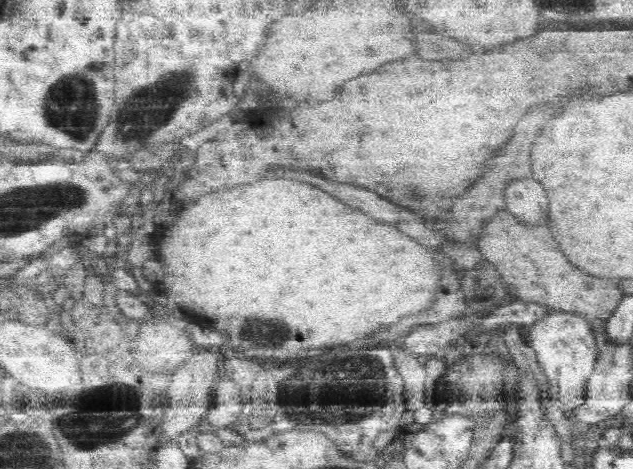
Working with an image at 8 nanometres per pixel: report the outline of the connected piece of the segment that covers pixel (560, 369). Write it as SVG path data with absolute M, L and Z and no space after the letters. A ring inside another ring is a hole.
M553 311L542 321L534 322L527 328L530 345L535 351L538 364L545 371L549 381L548 398L551 404L559 408L582 432L589 424L578 420L574 412L584 403L586 382L595 366L595 337L589 320L575 312Z

